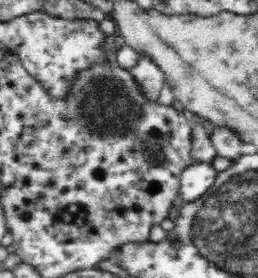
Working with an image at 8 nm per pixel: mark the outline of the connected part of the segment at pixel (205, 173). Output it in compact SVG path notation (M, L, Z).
M196 162L181 174L179 195L185 201L196 201L214 186L216 177L218 172L212 163Z

